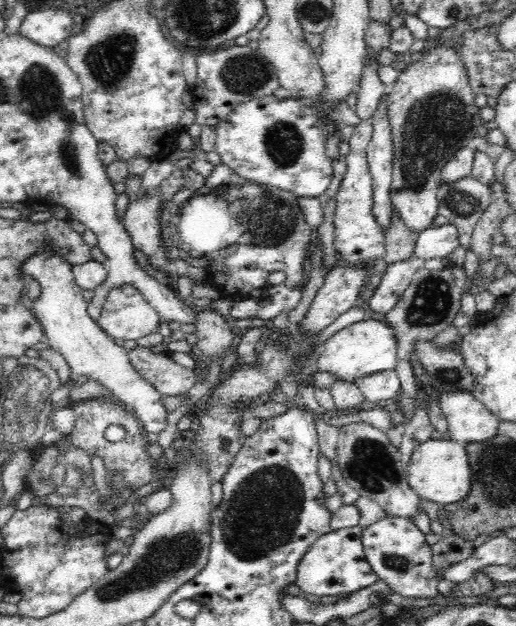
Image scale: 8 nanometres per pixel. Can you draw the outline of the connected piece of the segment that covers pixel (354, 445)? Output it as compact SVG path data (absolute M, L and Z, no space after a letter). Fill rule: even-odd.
M348 423L338 429L340 439L336 445L339 467L346 483L361 497L368 497L392 517L416 518L426 507L425 499L415 493L407 480L402 454L383 431L368 423Z

